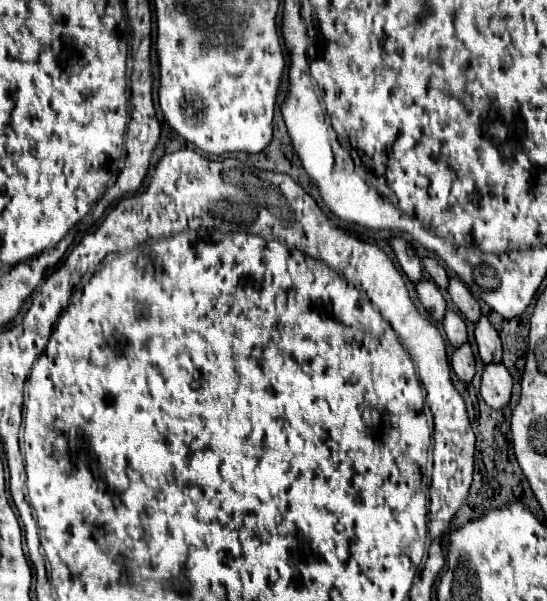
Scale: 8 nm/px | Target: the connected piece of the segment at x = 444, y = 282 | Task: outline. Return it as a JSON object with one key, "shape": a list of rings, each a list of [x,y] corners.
{"shape":[[[430,256],[422,258],[422,268],[436,282],[438,288],[446,288],[448,286],[448,274],[446,274],[446,270],[442,268],[442,264],[436,258],[430,258]]]}

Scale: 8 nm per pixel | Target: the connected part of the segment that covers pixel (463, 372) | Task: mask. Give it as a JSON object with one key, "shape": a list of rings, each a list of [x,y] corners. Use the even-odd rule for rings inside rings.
{"shape":[[[468,342],[456,348],[456,352],[452,354],[452,370],[462,382],[472,382],[476,370],[474,370],[474,354]]]}

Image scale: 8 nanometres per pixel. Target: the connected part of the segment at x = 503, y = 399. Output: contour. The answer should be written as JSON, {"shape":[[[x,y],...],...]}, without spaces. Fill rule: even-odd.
{"shape":[[[486,364],[480,382],[480,396],[490,408],[504,408],[510,402],[512,376],[504,364]]]}

